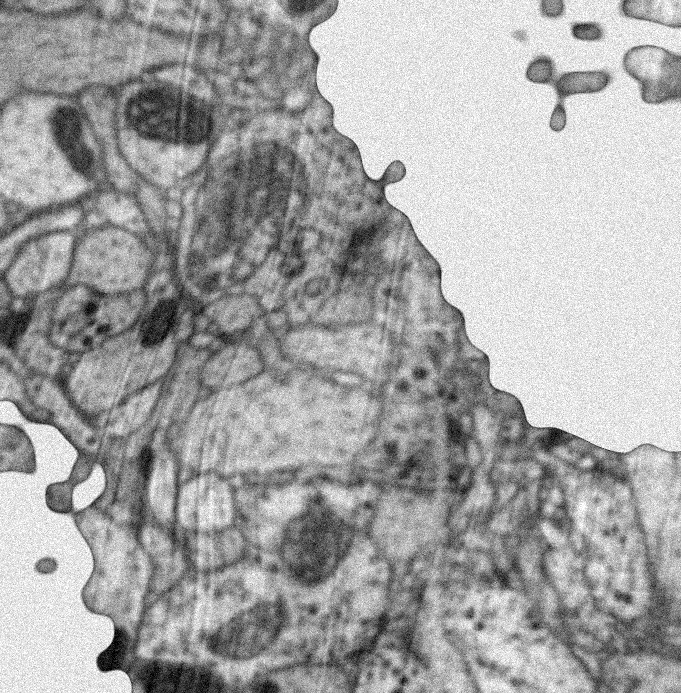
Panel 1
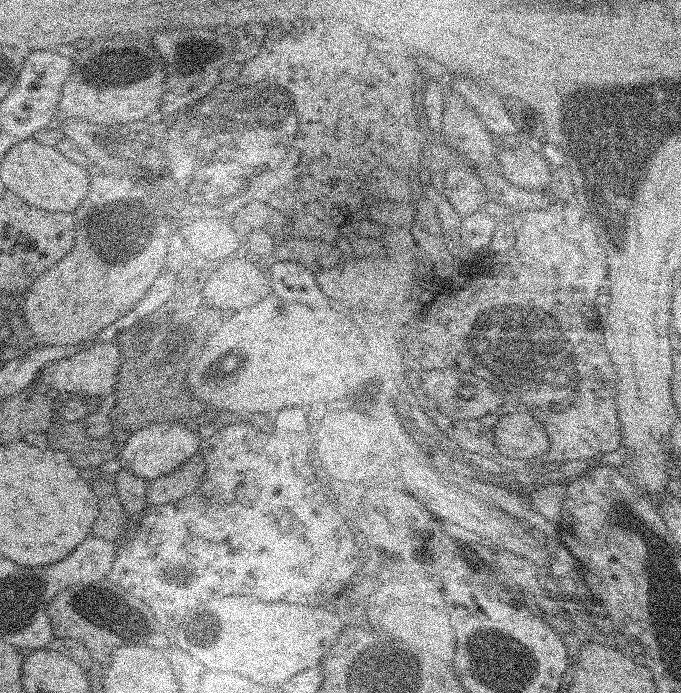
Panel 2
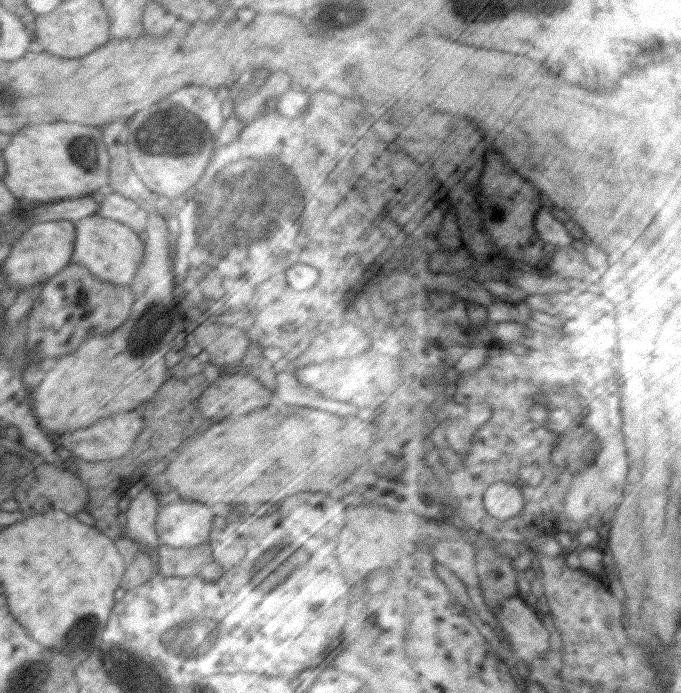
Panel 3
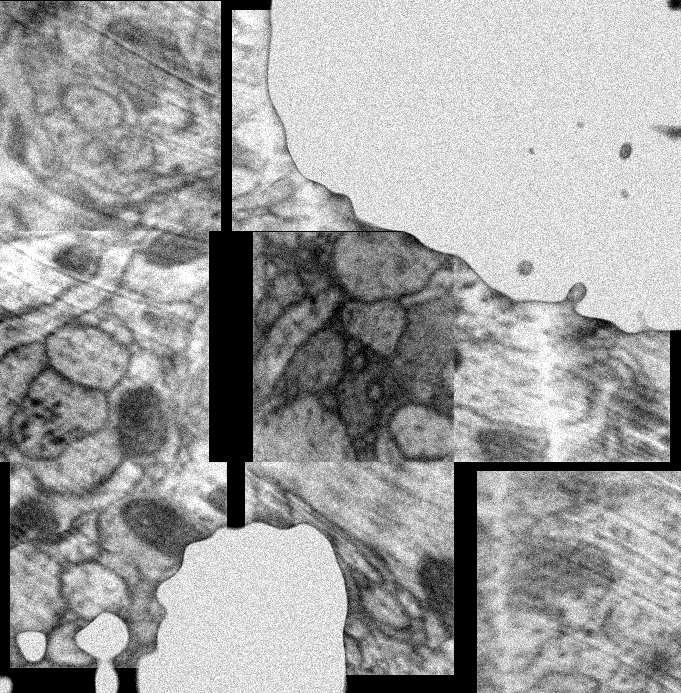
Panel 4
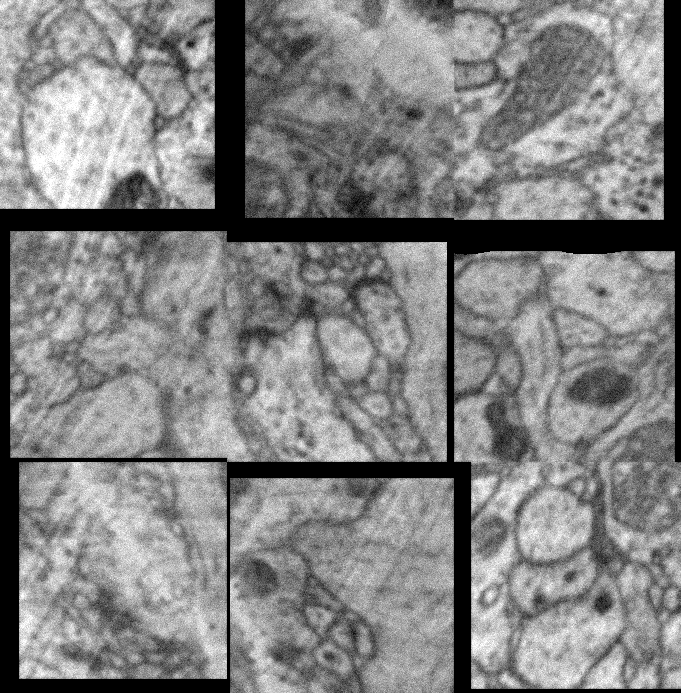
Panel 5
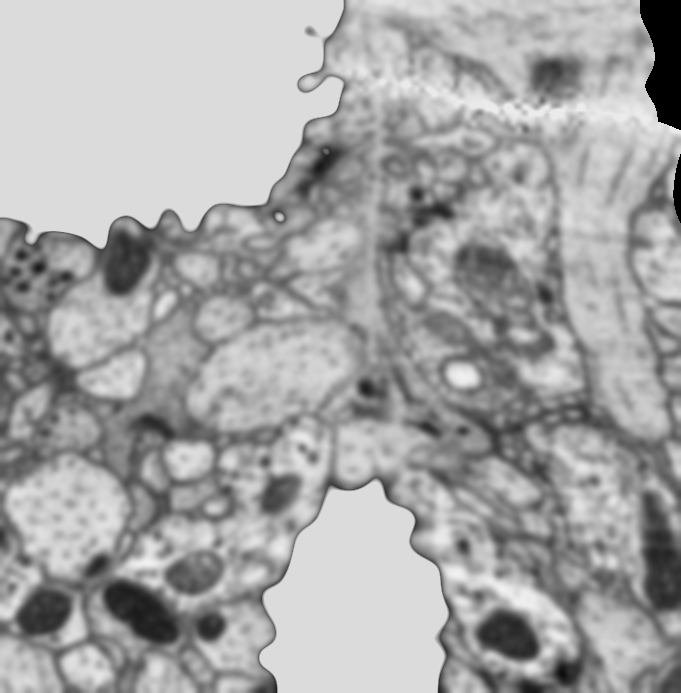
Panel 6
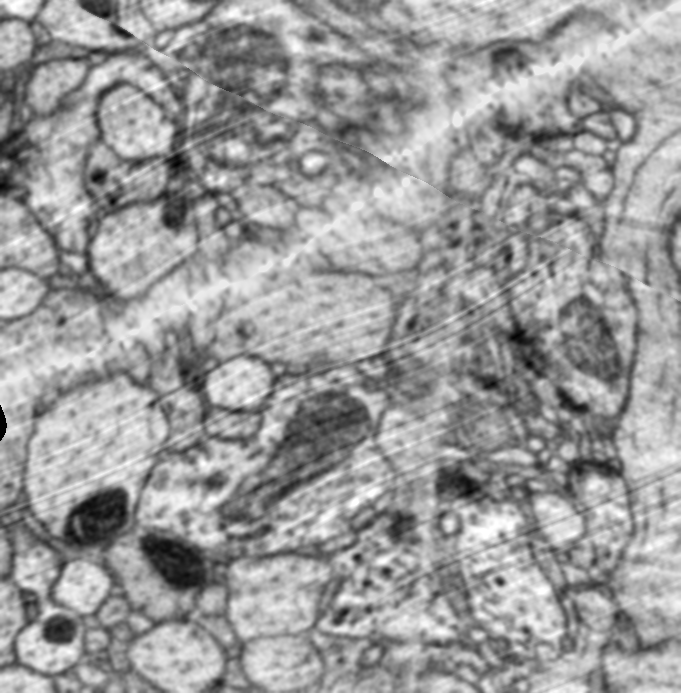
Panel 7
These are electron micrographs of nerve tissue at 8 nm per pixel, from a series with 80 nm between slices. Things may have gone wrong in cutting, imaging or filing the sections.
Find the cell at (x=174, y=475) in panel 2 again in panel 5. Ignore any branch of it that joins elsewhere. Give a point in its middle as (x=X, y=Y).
(x=459, y=76)

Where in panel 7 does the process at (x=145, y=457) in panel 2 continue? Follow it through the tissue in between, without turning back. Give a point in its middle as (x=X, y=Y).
(x=242, y=384)

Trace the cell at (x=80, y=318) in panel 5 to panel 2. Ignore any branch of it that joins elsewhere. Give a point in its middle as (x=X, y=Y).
(x=212, y=238)

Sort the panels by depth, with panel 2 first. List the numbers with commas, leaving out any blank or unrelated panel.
2, 4, 6, 3, 1, 7, 5

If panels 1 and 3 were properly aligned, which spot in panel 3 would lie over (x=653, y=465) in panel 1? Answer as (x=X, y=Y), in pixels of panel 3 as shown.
(x=640, y=582)

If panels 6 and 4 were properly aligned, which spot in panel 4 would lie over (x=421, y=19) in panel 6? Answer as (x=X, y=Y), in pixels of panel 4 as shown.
(x=304, y=483)

